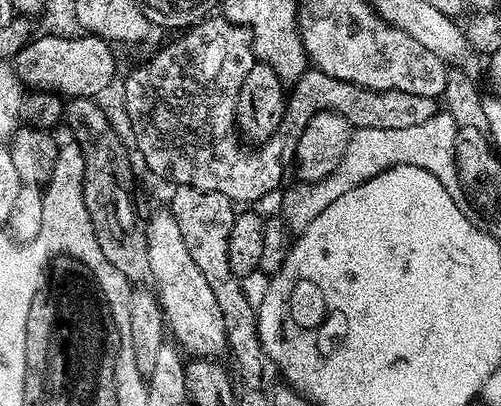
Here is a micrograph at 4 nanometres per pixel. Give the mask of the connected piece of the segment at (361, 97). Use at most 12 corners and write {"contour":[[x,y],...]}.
{"contour":[[319,71],[295,82],[299,120],[322,109],[356,129],[418,127],[438,101]]}

